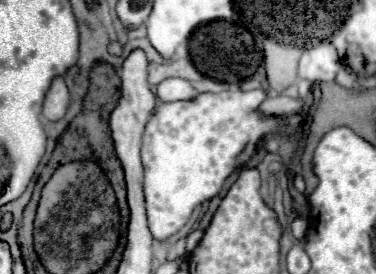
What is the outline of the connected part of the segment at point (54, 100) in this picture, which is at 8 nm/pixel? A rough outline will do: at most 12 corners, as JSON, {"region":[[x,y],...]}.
{"region":[[62,76],[52,80],[42,114],[60,120],[68,108],[68,88]]}

